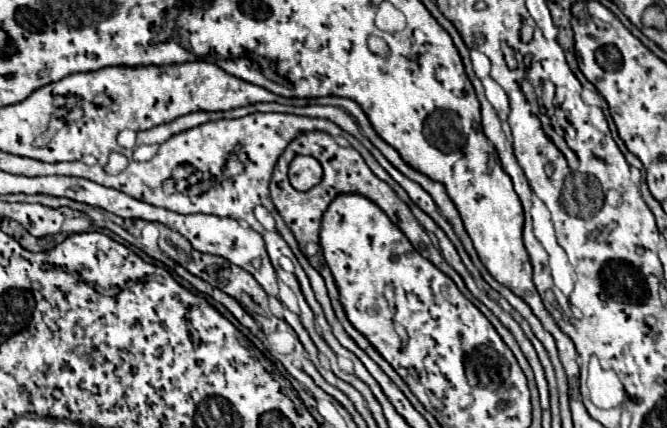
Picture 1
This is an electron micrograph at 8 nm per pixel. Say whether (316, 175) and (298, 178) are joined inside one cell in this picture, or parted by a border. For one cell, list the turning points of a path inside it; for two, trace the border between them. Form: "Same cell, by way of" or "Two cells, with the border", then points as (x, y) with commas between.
Same cell, by way of (307, 178)

